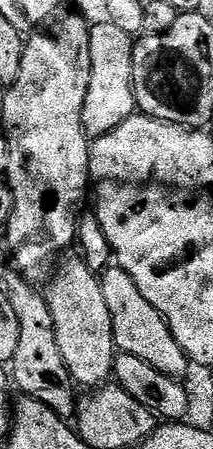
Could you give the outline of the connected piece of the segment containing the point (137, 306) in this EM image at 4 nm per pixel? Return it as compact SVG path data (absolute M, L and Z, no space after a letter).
M110 266L101 273L100 279L104 303L108 305L108 314L112 314L115 349L140 358L140 362L148 362L148 366L152 366L152 370L160 370L160 374L175 378L185 377L185 372L192 368L192 362L184 354L180 342L172 338L172 330L160 310L156 310L156 306L152 306L152 302L148 302L148 298L140 294L136 282L132 282L132 274L117 266Z

